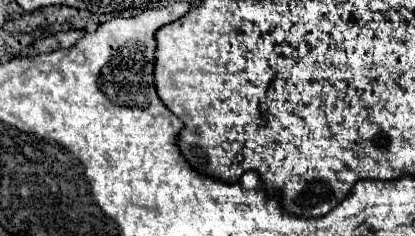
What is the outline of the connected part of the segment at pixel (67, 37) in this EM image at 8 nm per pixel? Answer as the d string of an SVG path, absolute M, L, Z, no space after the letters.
M66 31L66 33L56 33L54 41L56 47L72 47L84 33L82 31Z

